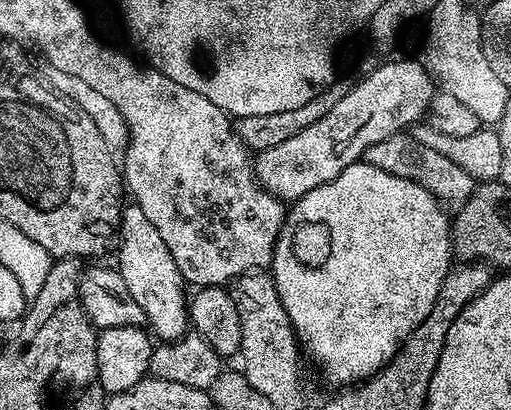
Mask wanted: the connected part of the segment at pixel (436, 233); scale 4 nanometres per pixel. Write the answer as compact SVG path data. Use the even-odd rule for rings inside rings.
M365 162L348 166L332 182L324 186L316 186L316 190L308 190L308 194L304 194L289 205L286 220L282 223L274 247L272 275L276 282L276 290L280 294L280 302L288 314L291 326L294 327L305 351L307 348L311 358L322 367L328 383L338 384L334 386L357 386L362 381L369 380L397 354L402 343L412 334L412 330L416 330L416 326L420 326L420 322L428 318L436 302L436 294L440 294L440 286L452 267L451 227L452 220L447 209L439 204L432 194L428 194L424 186L416 186L416 182L396 178L396 174L384 174L384 170L376 170L376 166Z

